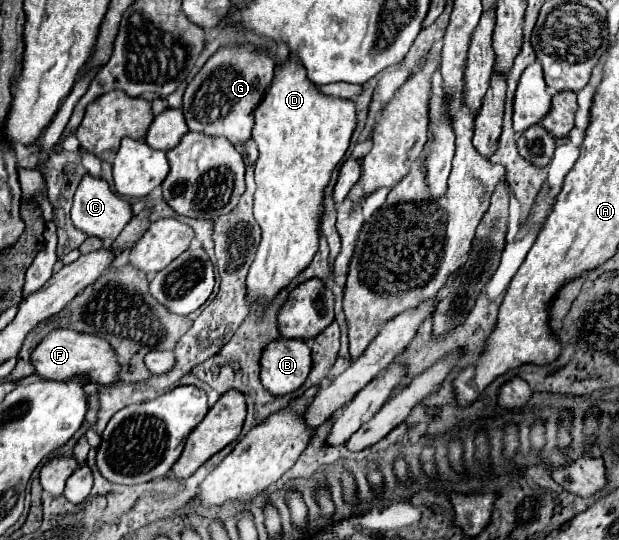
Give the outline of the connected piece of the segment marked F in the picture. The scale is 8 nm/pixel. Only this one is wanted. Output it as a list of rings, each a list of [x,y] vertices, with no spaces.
[[[54,330],[50,332],[38,348],[32,352],[32,364],[36,372],[46,380],[72,380],[74,376],[88,376],[88,382],[112,386],[118,380],[120,364],[112,346],[100,336],[82,334],[74,330]]]

